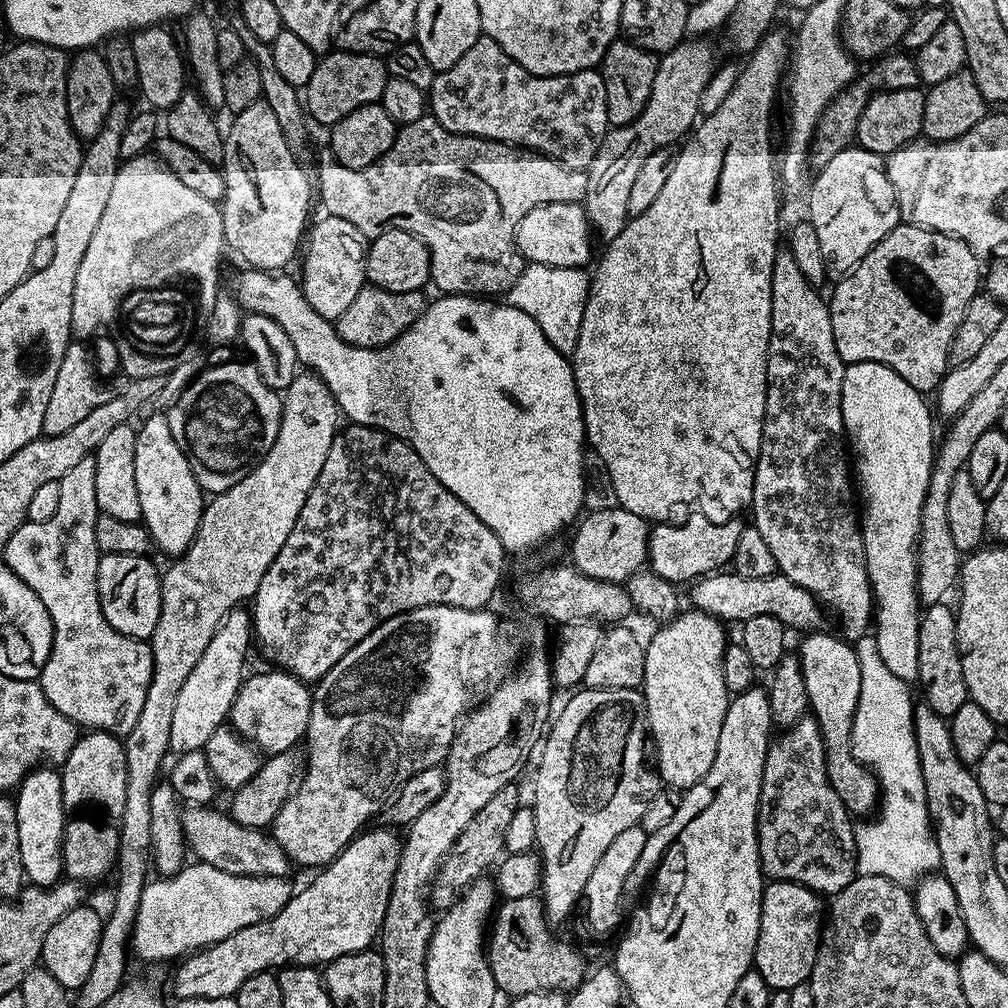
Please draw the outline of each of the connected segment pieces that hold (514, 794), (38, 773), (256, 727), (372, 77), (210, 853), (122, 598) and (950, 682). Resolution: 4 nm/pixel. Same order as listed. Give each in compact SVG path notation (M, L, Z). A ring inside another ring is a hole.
M515 783L507 784L474 818L462 834L458 834L458 842L444 857L444 863L440 865L440 871L434 881L434 887L430 892L430 900L436 904L440 910L447 910L460 899L460 895L465 892L474 881L481 879L484 872L493 867L505 855L504 843L506 842L506 830L510 827L510 822L514 819L514 814L521 808L520 792L516 789Z
M44 767L32 768L28 775L19 781L18 791L14 796L18 810L18 842L22 845L22 866L25 877L36 886L56 883L61 879L64 870L60 853L66 823L66 809L62 802L62 782L60 773L55 767Z
M283 670L271 671L260 672L257 676L249 675L241 683L230 713L231 727L235 728L248 743L256 745L257 749L264 754L295 749L297 747L296 743L299 740L301 743L305 739L308 723L310 722L310 710L312 709L312 693L305 681L293 676L291 672Z
M343 50L329 51L317 63L308 87L303 89L307 115L311 119L313 116L318 123L325 126L337 124L339 120L346 118L346 114L367 104L377 103L389 78L385 61L379 55Z
M190 804L181 811L180 821L184 839L197 861L226 870L226 874L239 876L289 875L290 861L282 846L263 828L243 828L227 811L219 812L216 806Z
M134 554L101 555L98 566L98 594L106 622L122 634L135 640L151 641L158 614L162 610L161 573L151 564L148 556Z
M944 602L929 604L923 609L918 630L918 685L924 691L923 703L930 705L938 715L951 718L969 699L956 645L956 614L946 605Z

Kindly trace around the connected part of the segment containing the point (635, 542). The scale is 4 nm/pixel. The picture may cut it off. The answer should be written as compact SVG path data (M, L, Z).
M618 507L588 512L575 528L570 564L590 578L598 578L611 584L624 584L630 574L634 574L649 563L649 521L643 520L638 514L630 514L630 510Z

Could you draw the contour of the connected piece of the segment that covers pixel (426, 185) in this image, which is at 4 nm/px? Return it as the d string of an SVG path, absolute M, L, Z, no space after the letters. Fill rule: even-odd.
M425 114L422 118L418 118L418 122L403 125L397 131L390 150L386 150L386 154L382 154L382 158L378 158L373 164L365 168L342 166L336 161L336 156L333 154L331 147L324 146L324 149L320 152L320 173L314 176L314 180L318 185L318 200L320 198L321 202L324 203L323 211L334 218L346 218L346 222L358 226L358 230L362 230L364 236L375 238L382 235L383 232L389 232L397 228L398 230L406 230L418 237L428 248L430 254L430 284L431 287L437 288L435 290L437 293L450 296L475 294L481 298L496 298L499 297L496 296L499 292L500 295L507 294L512 289L514 282L518 282L526 263L524 255L516 249L516 227L518 222L522 222L522 218L526 218L526 214L530 214L530 210L534 210L534 206L553 204L554 202L570 202L574 204L583 201L586 186L588 185L588 174L587 171L579 168L567 168L564 164L560 164L548 156L542 156L538 152L529 152L523 148L503 144L497 140L487 140L477 136L463 136L457 132L451 132L443 128L432 115Z

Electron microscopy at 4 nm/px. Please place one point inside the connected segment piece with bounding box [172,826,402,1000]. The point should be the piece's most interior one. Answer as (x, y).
(340, 911)

